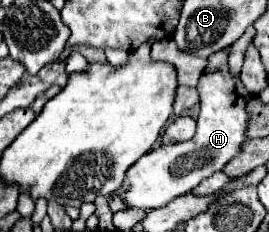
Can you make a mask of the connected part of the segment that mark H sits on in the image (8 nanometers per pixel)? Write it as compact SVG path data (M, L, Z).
M223 67L215 73L201 75L197 91L201 95L201 111L197 119L197 133L191 141L161 145L145 153L135 165L129 167L127 179L131 185L121 195L129 209L157 209L171 203L175 197L189 193L215 171L221 171L223 165L239 153L241 143L245 141L247 113L245 103L251 99L239 77L229 73L229 67Z

